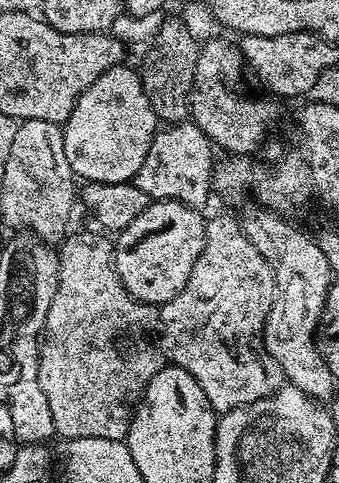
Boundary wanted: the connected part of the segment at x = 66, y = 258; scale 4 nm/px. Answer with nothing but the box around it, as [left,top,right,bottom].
[39,230,167,440]

